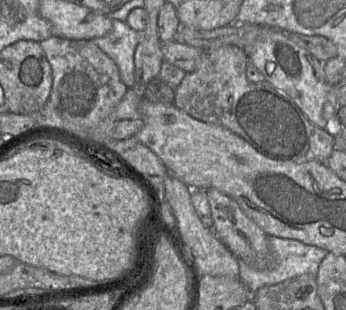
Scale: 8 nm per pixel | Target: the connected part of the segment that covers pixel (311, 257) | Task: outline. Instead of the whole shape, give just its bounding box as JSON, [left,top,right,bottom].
[239,235,329,294]

